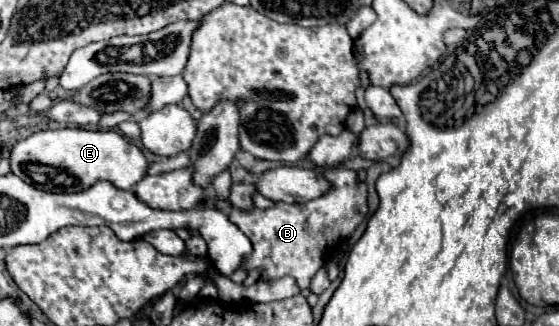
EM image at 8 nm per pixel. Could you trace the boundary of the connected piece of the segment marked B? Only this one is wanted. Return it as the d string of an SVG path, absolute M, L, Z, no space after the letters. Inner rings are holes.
M333 168L321 172L331 182L331 192L307 204L283 204L277 202L275 208L251 212L231 210L229 220L237 224L241 232L245 232L253 242L253 254L243 262L243 270L253 270L257 266L263 268L261 278L281 278L293 276L299 288L309 288L315 272L325 264L325 256L331 248L339 246L365 218L367 214L367 188L363 182L357 182L357 174L353 170ZM315 254L321 258L315 260ZM313 256L313 260L309 260Z

